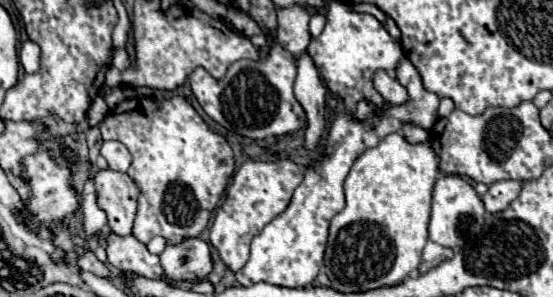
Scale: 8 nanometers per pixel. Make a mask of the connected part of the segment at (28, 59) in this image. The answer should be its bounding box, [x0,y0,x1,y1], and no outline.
[19,40,41,74]

